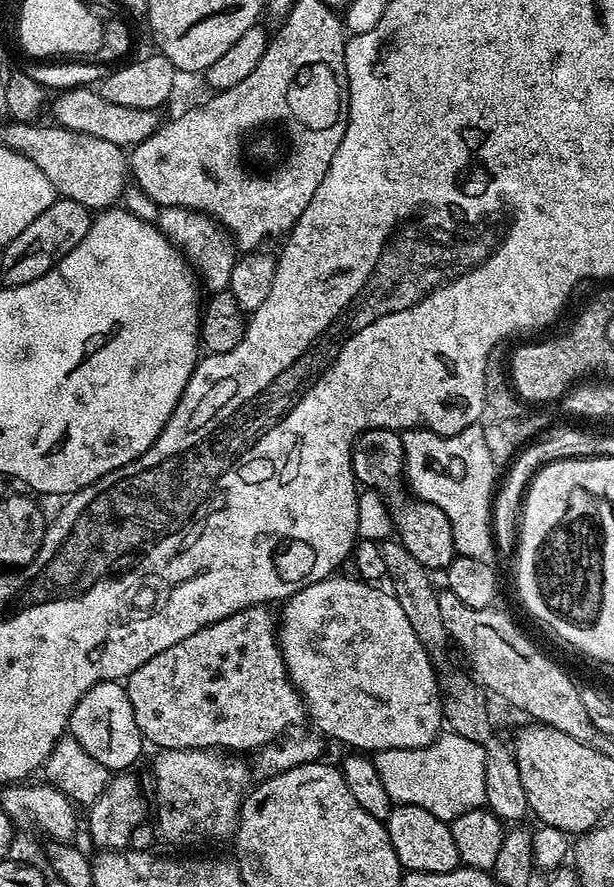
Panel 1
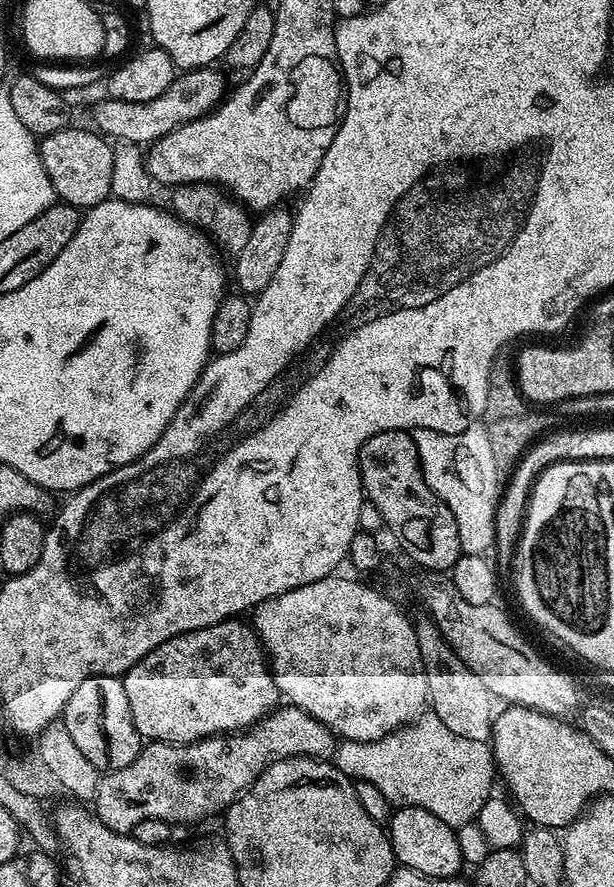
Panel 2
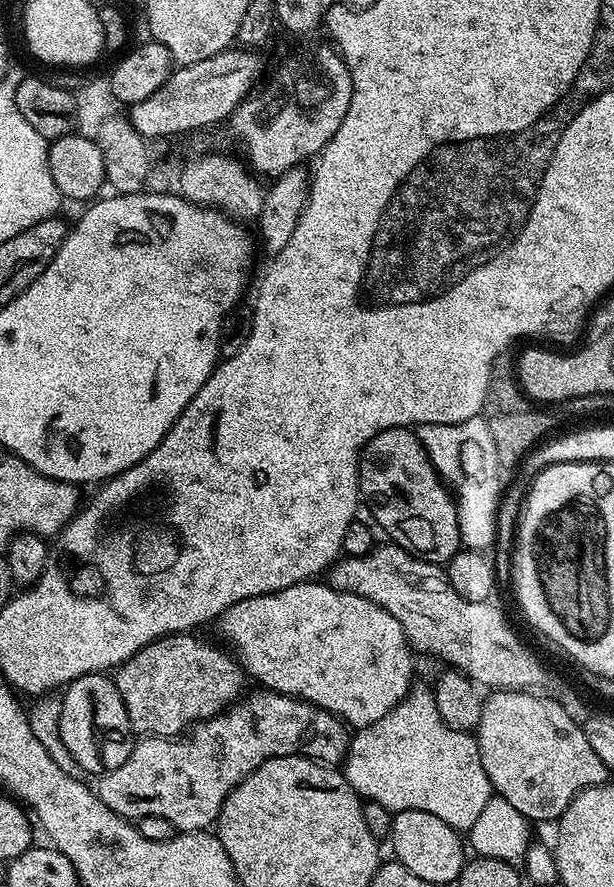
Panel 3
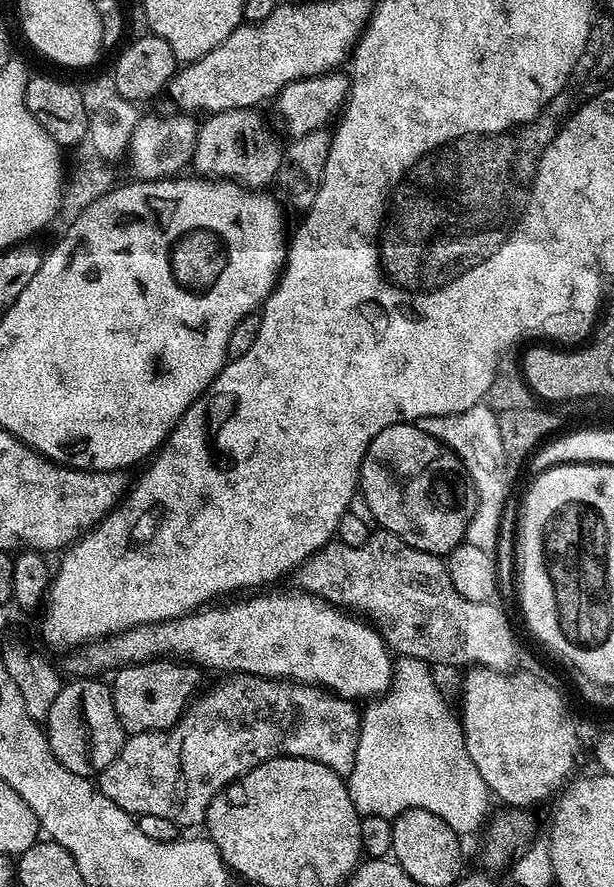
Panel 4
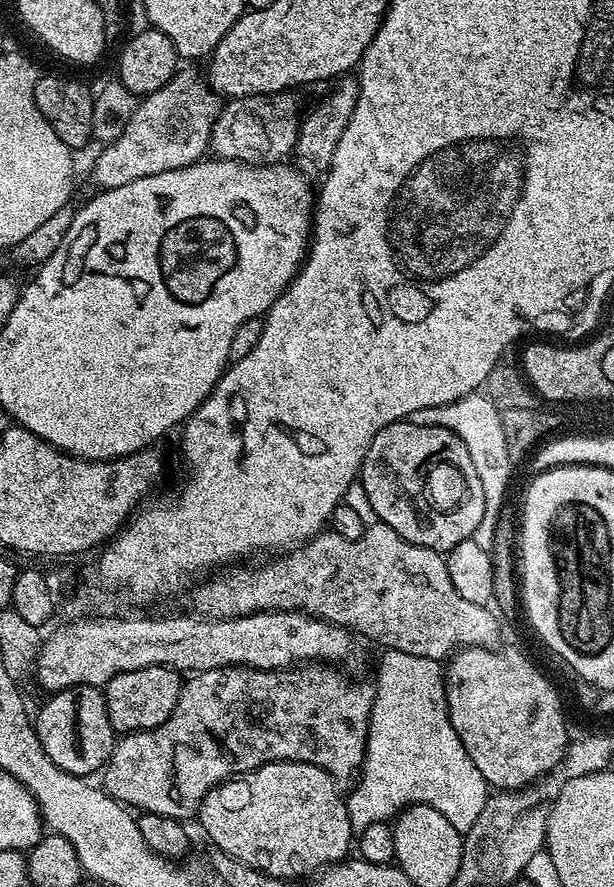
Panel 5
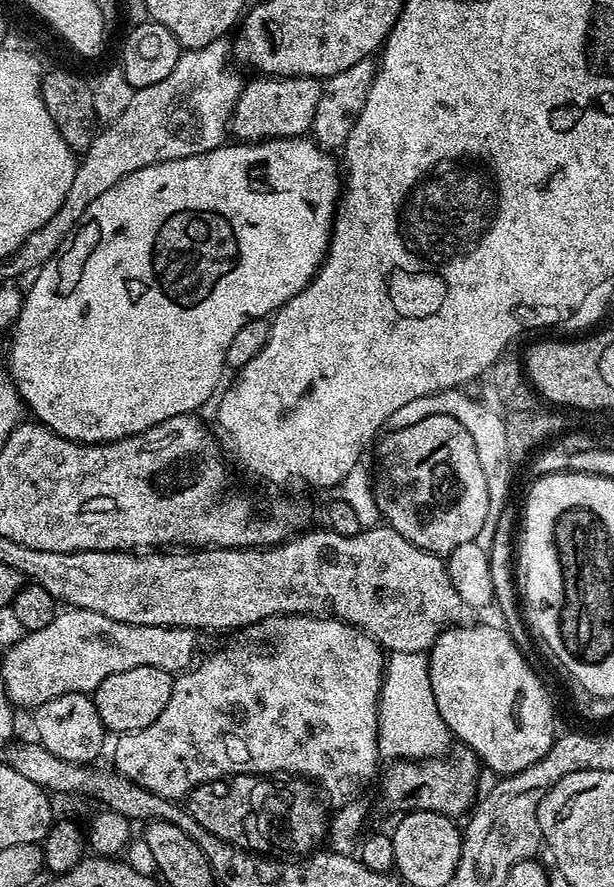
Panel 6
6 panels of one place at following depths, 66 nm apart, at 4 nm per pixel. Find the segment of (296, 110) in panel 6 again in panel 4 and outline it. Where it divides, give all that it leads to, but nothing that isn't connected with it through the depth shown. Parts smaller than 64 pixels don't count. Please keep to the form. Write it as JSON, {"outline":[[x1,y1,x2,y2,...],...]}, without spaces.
{"outline":[[239,108,238,110,226,110,225,112,216,112,207,117,208,120,205,124,201,123,196,130,196,149,194,150,194,154,192,155,191,167,193,169,196,168,195,175,200,178,212,178,212,177,220,177,226,180,233,181,249,190,260,190,265,186,264,184,272,184,275,181,276,174,280,170,280,161,282,159,282,148,281,145,276,145,276,140,271,136,270,133,264,129,264,120,259,116,259,111,256,108]]}

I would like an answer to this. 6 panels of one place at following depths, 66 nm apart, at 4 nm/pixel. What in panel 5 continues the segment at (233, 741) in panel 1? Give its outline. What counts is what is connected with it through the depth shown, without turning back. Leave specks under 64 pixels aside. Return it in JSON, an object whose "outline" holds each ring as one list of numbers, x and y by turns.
{"outline":[[146,666,142,670,126,670,126,674,118,674,114,678,110,678,110,682,103,685,102,688,110,726,118,734,145,732,151,728,162,726,162,722,166,722,166,718,170,718,170,714,178,702,181,683,181,673,162,666]]}

